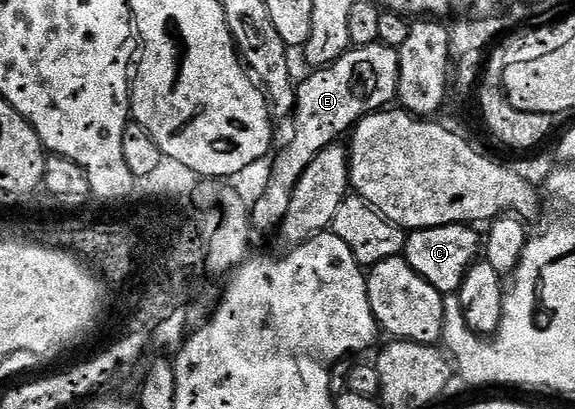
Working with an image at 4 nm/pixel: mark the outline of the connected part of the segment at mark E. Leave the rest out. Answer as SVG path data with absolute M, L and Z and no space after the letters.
M375 44L355 46L346 51L340 60L327 66L319 66L309 71L303 82L297 83L296 104L289 119L281 123L276 134L276 149L273 151L274 163L266 178L262 195L251 205L248 217L251 227L262 234L270 234L279 229L288 216L288 204L292 204L292 192L300 184L300 176L324 152L324 148L335 145L342 133L353 131L362 118L387 109L397 99L400 64L398 51Z

